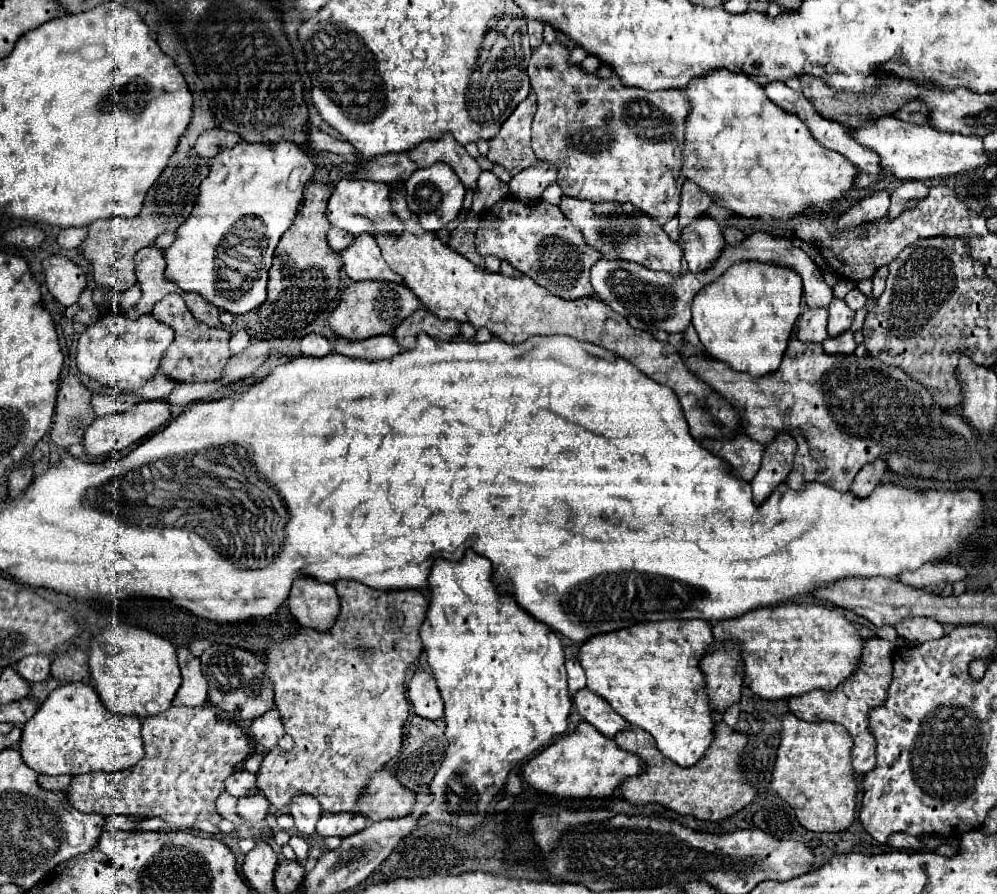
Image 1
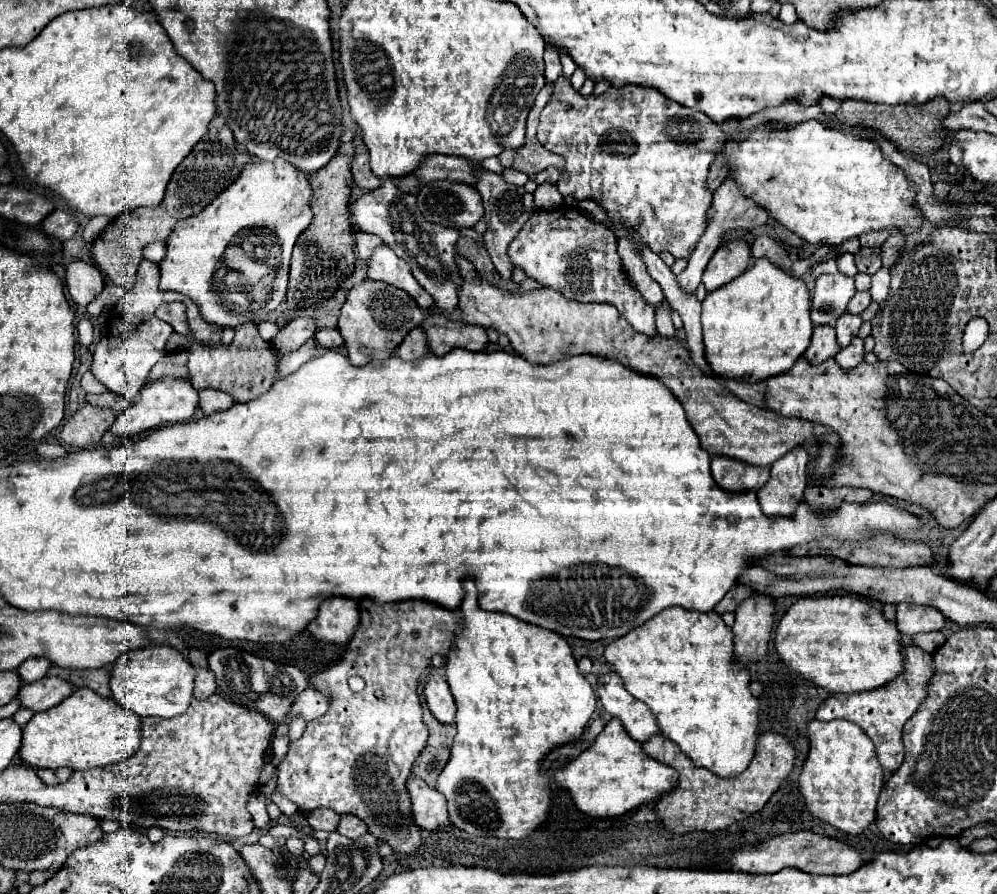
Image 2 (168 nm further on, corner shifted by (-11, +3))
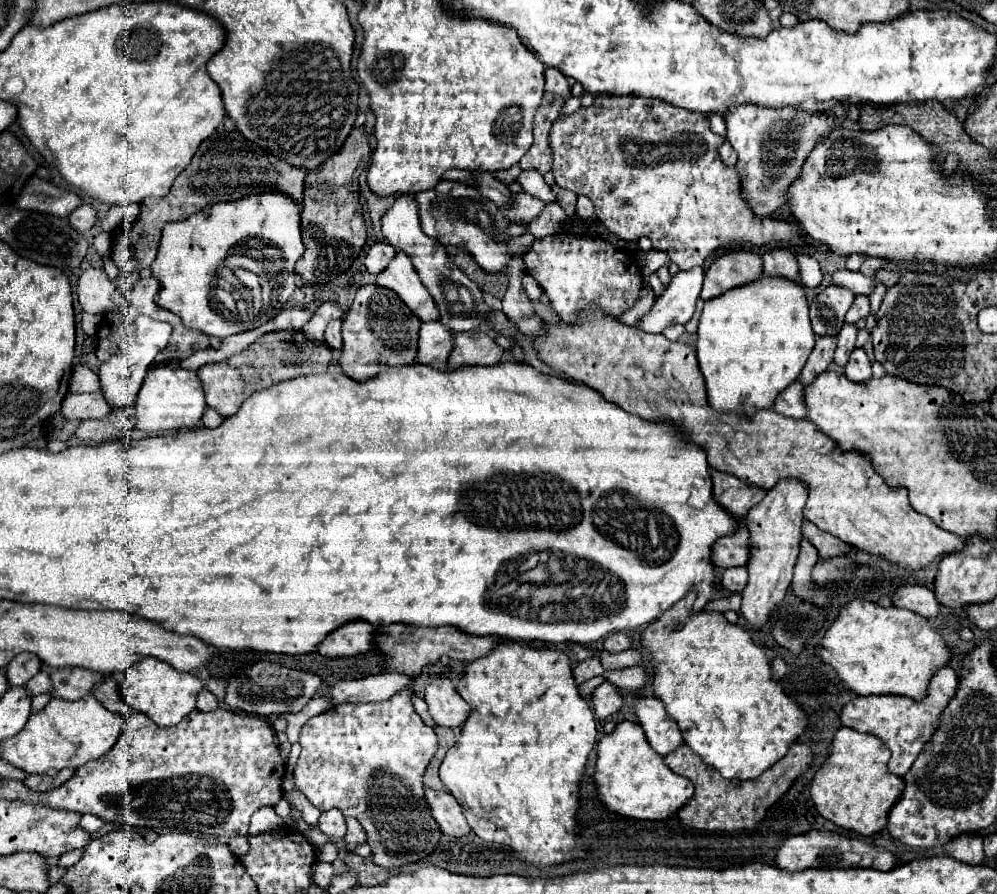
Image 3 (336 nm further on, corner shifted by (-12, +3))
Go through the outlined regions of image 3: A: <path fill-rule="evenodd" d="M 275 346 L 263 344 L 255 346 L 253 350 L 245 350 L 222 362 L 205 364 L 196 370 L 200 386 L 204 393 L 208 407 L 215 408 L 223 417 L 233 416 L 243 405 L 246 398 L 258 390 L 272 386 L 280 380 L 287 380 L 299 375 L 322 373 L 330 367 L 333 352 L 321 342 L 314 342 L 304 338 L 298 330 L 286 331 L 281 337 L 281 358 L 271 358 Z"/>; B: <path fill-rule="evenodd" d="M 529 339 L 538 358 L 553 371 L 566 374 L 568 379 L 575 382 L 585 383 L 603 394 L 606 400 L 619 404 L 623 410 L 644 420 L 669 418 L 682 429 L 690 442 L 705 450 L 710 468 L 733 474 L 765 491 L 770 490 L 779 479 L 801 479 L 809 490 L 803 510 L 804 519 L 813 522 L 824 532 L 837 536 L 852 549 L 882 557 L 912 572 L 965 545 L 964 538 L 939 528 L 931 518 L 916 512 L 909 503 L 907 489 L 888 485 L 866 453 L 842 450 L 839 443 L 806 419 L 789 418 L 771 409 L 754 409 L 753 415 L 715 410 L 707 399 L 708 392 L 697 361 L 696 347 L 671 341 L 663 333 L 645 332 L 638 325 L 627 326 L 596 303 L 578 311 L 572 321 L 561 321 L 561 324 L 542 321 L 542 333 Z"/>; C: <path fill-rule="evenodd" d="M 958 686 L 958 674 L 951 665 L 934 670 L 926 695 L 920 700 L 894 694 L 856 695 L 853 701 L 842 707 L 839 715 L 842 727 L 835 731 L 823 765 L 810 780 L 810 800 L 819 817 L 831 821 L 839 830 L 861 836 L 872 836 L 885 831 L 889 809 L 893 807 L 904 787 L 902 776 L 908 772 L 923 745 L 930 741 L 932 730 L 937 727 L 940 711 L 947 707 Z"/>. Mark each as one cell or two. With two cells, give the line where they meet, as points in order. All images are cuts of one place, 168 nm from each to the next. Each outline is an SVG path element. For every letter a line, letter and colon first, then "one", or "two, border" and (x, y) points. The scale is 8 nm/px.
A: one
B: one
C: two, border (842, 726), (876, 735), (889, 751), (887, 768), (901, 777)

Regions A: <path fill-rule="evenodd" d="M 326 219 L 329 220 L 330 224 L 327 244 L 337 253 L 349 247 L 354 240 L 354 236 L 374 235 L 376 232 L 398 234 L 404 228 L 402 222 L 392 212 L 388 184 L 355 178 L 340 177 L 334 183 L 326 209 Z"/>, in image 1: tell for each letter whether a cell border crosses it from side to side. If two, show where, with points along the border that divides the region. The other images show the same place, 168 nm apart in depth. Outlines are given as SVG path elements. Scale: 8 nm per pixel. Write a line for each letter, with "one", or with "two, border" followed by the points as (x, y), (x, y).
A: two, border (330, 226), (342, 228), (354, 235)

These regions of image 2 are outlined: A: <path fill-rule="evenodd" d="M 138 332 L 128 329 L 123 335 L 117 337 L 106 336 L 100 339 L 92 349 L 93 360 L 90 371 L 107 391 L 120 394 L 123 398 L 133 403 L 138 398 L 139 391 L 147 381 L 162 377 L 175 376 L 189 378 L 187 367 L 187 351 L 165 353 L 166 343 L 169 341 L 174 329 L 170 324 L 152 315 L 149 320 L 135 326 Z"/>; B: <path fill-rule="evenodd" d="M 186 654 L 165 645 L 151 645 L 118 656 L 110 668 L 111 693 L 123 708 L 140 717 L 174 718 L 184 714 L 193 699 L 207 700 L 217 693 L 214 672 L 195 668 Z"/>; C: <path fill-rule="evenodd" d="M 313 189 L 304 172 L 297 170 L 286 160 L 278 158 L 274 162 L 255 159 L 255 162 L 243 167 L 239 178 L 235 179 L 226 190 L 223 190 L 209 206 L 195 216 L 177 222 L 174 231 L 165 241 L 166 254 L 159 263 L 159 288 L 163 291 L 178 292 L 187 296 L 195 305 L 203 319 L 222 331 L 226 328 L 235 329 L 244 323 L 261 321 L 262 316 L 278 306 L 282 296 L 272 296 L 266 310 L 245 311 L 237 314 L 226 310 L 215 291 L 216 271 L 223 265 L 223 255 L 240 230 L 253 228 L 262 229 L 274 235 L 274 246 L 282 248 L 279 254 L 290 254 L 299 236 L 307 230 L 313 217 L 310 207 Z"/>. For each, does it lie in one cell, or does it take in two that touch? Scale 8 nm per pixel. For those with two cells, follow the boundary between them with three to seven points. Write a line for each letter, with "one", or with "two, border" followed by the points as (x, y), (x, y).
A: two, border (165, 353), (151, 368), (148, 376), (149, 379)
B: two, border (196, 668), (192, 691), (193, 698)
C: one

